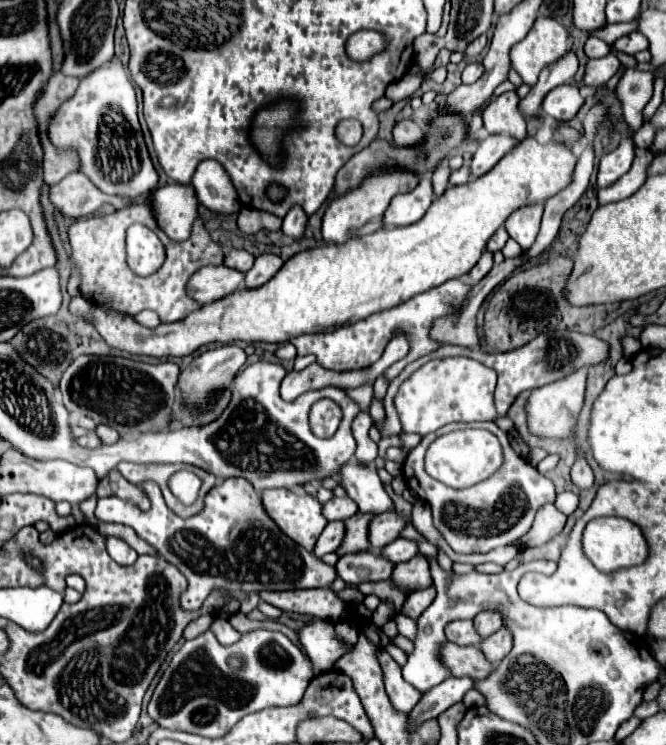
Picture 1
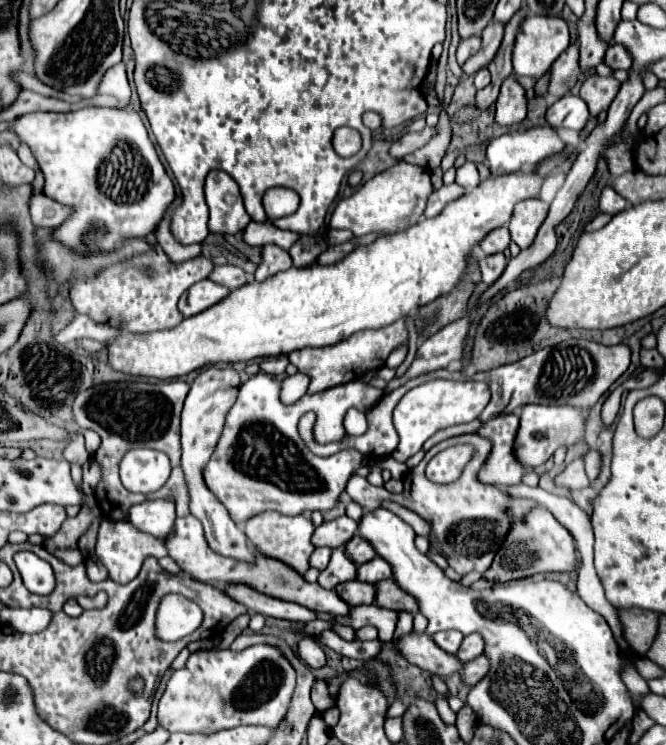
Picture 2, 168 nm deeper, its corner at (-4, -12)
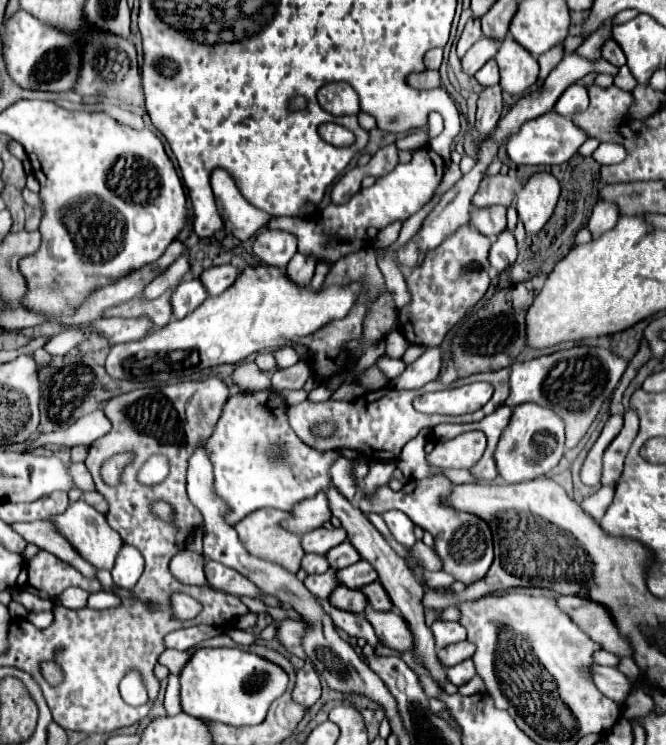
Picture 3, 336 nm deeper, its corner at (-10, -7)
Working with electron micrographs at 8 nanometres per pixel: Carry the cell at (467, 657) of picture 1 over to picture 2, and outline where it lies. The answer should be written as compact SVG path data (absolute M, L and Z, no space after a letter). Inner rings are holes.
M408 634L398 644L396 650L414 666L448 678L456 672L462 672L464 664L450 652L444 652L434 644L434 640L426 634Z

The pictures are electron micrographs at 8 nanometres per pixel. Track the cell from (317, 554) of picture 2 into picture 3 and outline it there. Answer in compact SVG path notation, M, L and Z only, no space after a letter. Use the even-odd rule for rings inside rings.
M304 555L302 559L302 565L300 565L308 575L314 575L314 573L324 573L328 571L328 561L324 555Z

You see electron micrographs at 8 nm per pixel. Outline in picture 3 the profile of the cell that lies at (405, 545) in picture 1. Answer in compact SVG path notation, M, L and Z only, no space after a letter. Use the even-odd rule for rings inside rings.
M360 559L358 563L354 563L354 565L346 567L346 569L340 569L336 573L338 585L344 585L344 587L362 587L362 585L368 585L368 583L372 583L376 579L378 579L376 571L364 559Z

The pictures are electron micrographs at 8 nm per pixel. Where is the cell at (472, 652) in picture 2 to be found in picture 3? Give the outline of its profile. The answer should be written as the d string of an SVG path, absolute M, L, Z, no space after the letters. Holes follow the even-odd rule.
M460 641L460 643L454 643L454 645L440 649L438 659L444 667L452 667L452 665L458 665L458 663L470 659L474 655L474 649L476 647L470 641Z

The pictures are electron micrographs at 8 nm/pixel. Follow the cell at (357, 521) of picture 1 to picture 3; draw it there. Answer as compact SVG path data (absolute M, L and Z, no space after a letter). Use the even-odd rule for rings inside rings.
M328 569L324 575L308 575L304 579L304 585L308 587L308 591L312 595L316 595L318 599L328 599L328 595L332 593L332 589L336 587L336 581L334 581L334 569Z

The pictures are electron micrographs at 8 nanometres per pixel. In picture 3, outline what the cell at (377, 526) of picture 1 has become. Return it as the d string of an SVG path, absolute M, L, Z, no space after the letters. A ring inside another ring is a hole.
M344 541L344 543L336 545L336 547L332 547L332 551L326 553L326 559L328 559L332 569L344 569L344 567L350 567L352 563L360 561L360 555L350 543Z

